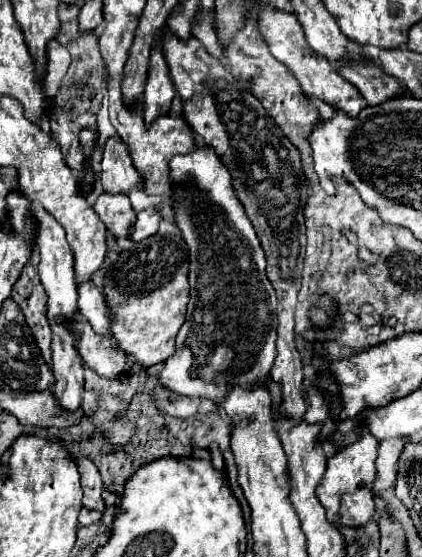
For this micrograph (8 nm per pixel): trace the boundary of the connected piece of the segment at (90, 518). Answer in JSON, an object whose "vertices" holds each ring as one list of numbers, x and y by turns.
{"vertices":[[83,508,79,512,79,524,81,526,91,526,91,524,97,524,97,522,101,522,101,512,87,510,87,508]]}

